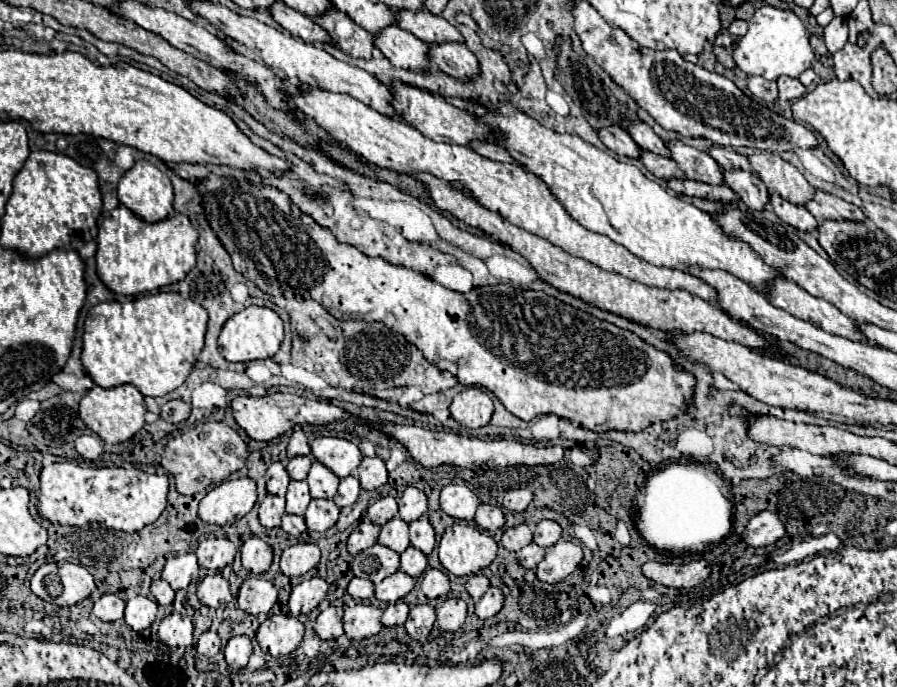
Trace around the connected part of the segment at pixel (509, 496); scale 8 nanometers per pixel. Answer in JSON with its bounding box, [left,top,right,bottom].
[502,488,532,512]

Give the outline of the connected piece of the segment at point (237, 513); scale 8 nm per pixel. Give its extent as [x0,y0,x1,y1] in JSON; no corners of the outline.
[198,478,256,524]

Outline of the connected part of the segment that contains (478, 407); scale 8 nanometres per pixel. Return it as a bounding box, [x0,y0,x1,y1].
[450,386,494,428]

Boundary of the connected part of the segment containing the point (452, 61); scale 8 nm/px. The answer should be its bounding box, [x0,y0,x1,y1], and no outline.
[428,42,478,80]

